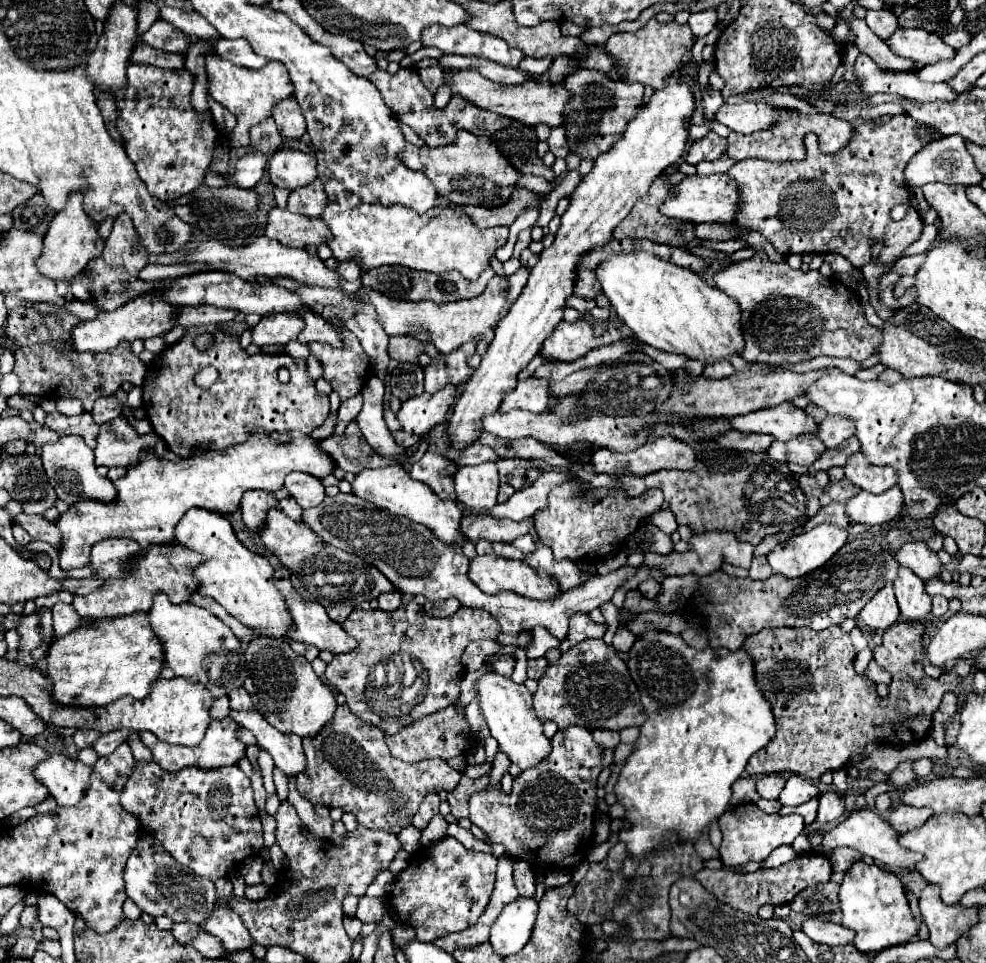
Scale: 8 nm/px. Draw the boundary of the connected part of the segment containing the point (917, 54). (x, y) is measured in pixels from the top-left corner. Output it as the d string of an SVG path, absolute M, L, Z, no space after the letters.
M897 29L897 33L887 39L887 45L901 57L909 57L921 65L937 63L943 59L953 59L957 53L953 47L945 45L941 35L929 33L925 29Z

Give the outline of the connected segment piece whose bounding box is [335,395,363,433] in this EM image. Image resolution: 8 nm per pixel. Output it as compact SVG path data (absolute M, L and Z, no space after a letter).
M355 395L353 399L347 399L341 403L339 407L339 421L337 421L337 427L335 427L335 433L341 433L345 431L347 423L353 421L357 417L357 411L361 411L361 395Z

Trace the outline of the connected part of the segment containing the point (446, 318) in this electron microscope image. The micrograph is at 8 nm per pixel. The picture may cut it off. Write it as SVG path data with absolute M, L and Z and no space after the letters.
M495 275L485 293L475 297L475 299L465 299L465 301L455 301L455 303L445 303L437 305L433 301L397 301L389 299L385 295L379 295L377 291L363 289L363 299L371 301L377 307L377 317L385 329L387 335L403 335L411 327L423 327L425 331L431 333L431 343L441 351L441 353L451 353L459 345L467 341L491 341L495 335L497 323L507 315L509 311L509 301L507 301L507 291L509 291L509 279Z

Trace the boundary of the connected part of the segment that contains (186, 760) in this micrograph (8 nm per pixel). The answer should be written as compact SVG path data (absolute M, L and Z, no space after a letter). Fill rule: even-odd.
M231 717L223 719L223 721L213 721L207 729L205 739L197 745L197 747L183 747L183 745L169 745L165 741L159 741L153 733L143 731L141 733L141 741L151 749L153 759L159 767L163 767L165 771L181 771L183 767L199 767L199 769L217 769L217 767L225 767L225 765L235 765L239 759L245 757L245 749L247 745L243 741L237 739L237 729L239 723L235 723Z

